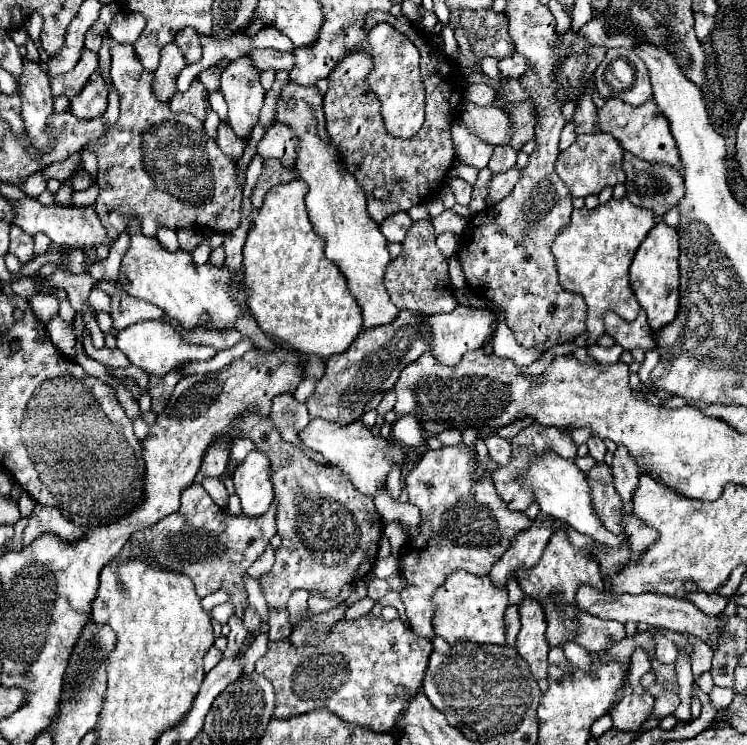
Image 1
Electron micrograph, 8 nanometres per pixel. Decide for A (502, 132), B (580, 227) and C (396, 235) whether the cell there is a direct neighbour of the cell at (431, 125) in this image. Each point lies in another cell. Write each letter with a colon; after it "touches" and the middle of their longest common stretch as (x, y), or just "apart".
A: touches (460, 109)
B: apart
C: touches (392, 214)

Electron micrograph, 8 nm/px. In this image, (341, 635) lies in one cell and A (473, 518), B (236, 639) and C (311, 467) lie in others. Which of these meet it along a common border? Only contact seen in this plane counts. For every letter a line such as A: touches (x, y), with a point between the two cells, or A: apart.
A: touches (418, 634)
B: apart
C: touches (278, 640)

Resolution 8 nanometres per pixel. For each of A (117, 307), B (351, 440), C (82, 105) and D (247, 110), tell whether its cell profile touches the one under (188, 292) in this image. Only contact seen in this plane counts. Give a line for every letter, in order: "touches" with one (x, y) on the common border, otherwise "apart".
A: touches (142, 299)
B: apart
C: apart
D: apart

